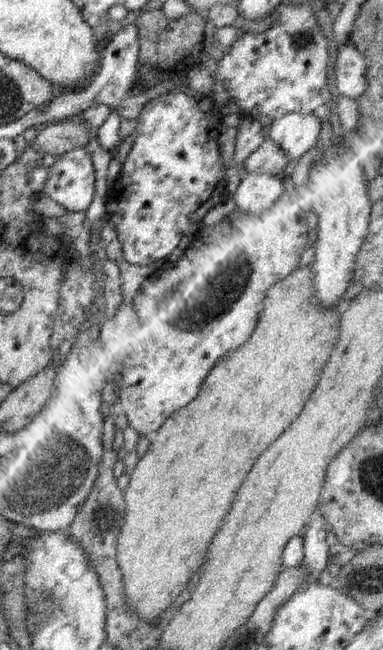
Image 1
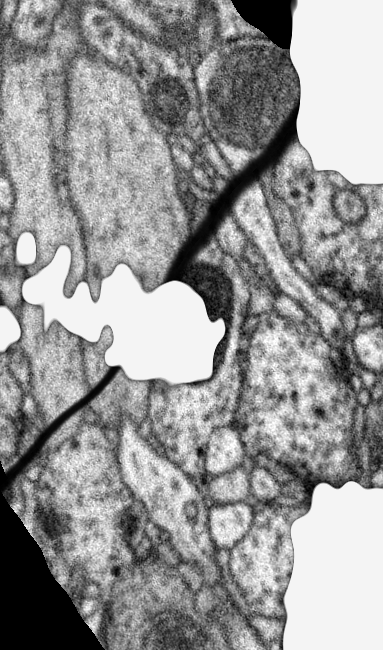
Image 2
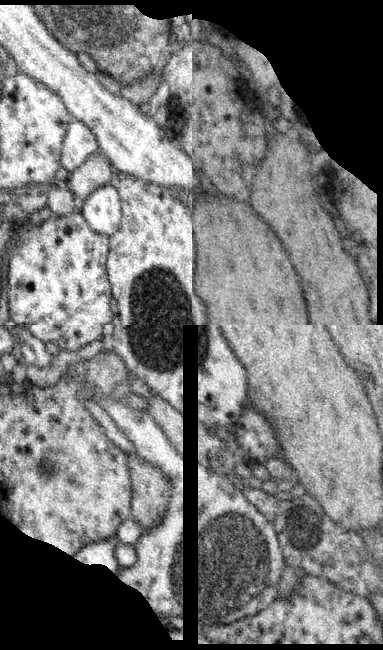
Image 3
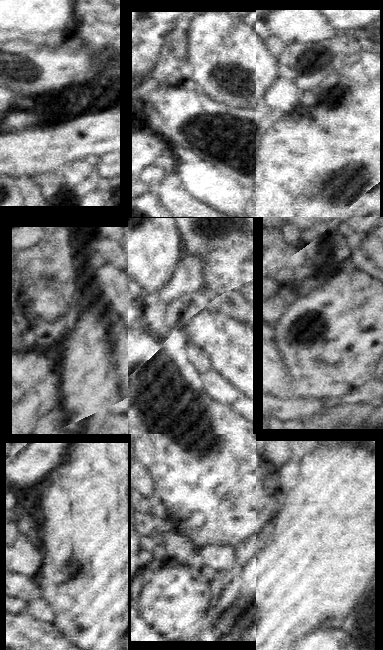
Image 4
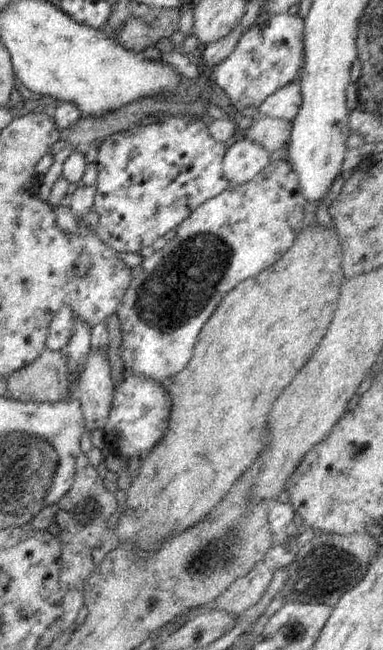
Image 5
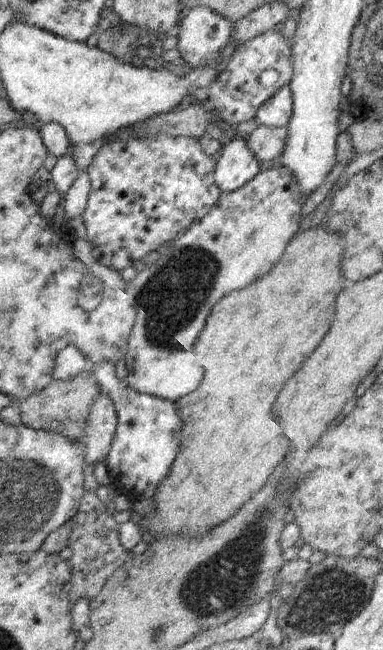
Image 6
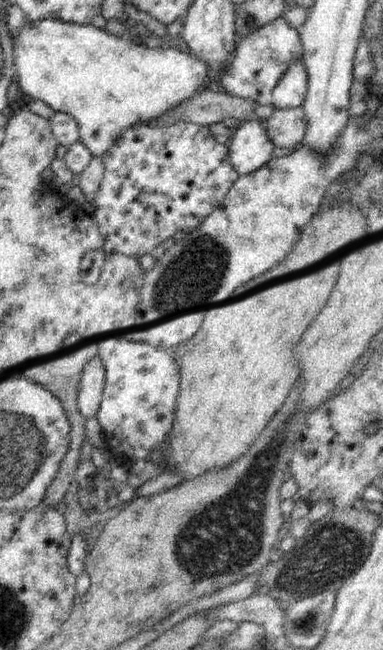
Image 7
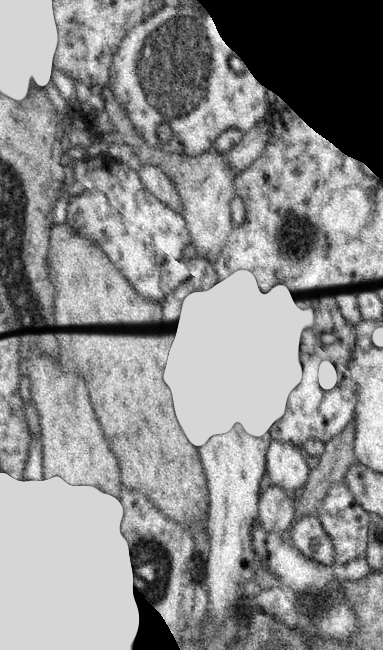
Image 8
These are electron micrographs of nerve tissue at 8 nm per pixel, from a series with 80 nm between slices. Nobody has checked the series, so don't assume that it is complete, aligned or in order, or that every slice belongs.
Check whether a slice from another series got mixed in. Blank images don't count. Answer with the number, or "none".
4

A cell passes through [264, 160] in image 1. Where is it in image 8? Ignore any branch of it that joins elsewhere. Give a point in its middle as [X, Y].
[275, 512]

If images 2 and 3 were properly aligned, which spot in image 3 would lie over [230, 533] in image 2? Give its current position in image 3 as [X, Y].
[76, 140]

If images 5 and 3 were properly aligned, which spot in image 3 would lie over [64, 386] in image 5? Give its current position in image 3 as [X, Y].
[173, 468]

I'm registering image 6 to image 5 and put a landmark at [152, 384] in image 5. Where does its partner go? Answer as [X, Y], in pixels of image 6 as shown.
[156, 411]

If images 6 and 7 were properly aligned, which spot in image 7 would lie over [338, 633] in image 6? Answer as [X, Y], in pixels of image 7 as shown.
[337, 590]

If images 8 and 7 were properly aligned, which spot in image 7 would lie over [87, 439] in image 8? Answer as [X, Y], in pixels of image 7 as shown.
[348, 290]

